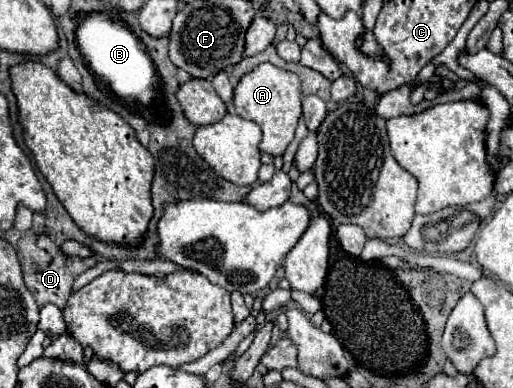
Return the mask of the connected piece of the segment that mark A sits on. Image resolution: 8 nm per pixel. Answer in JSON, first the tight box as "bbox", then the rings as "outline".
{"bbox":[233,64,301,156],"outline":[[[259,64],[245,76],[241,76],[239,84],[233,90],[233,110],[237,116],[245,120],[253,120],[263,130],[263,140],[259,144],[261,152],[281,156],[287,144],[293,140],[297,120],[301,116],[301,80],[293,72],[281,70],[273,64]]]}

